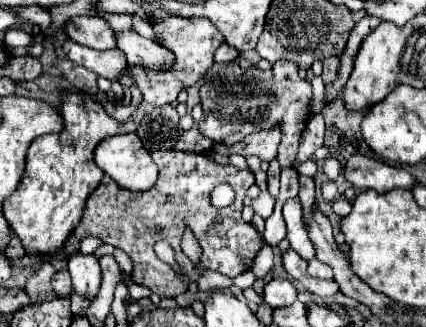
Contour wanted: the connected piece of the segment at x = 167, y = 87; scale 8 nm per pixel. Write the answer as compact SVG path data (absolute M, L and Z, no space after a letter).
M165 17L165 19L149 19L153 33L157 37L157 41L167 47L173 55L175 55L175 63L167 69L147 69L141 65L129 65L127 67L127 77L131 77L133 85L143 93L143 101L137 107L137 111L131 115L131 125L139 125L139 121L151 113L155 107L165 105L165 103L173 103L179 95L181 89L187 89L191 85L195 85L201 77L205 77L211 67L213 67L213 53L215 49L223 43L223 35L219 35L219 31L215 29L215 25L211 25L211 21L207 19L183 19L183 17Z

